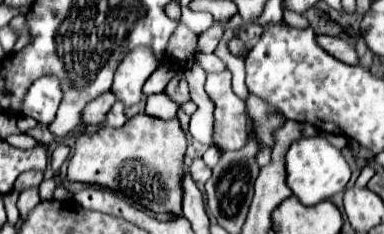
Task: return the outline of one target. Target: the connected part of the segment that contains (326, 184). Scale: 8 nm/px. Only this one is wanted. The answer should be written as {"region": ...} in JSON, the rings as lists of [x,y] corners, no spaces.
{"region":[[[321,134],[293,142],[285,156],[285,170],[287,170],[287,184],[293,196],[297,196],[299,202],[305,206],[313,206],[345,190],[351,178],[351,168],[345,162],[343,154],[337,148],[333,148]]]}

